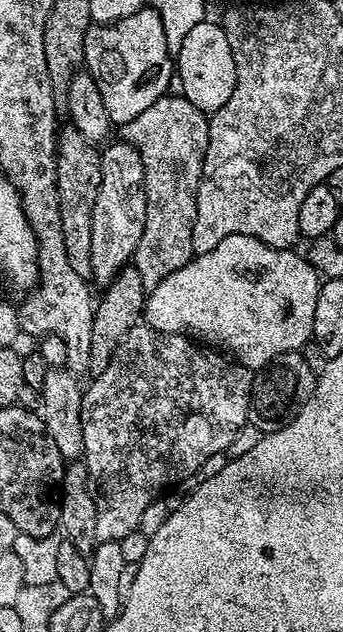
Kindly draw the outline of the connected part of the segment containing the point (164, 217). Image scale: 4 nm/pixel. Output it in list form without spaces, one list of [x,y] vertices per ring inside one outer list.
[[[181,94],[161,96],[144,114],[121,125],[121,139],[131,144],[144,162],[146,221],[140,246],[136,246],[132,266],[140,270],[146,289],[152,289],[168,274],[180,270],[195,255],[192,222],[196,218],[196,194],[208,150],[210,122],[207,113],[196,110]]]

